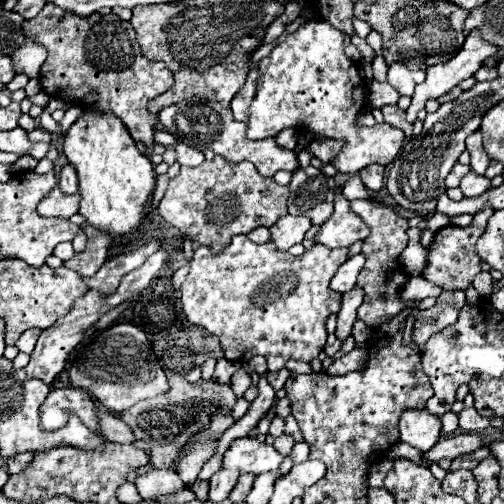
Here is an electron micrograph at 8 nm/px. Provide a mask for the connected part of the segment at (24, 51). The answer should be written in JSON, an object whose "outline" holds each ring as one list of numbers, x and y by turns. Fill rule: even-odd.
{"outline":[[30,39,25,40,24,44,11,56,12,62,16,62,18,74,28,74,30,78,38,76,38,70,46,57,46,49]]}

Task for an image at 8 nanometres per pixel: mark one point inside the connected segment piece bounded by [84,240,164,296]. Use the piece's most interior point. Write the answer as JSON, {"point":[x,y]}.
{"point":[106,280]}

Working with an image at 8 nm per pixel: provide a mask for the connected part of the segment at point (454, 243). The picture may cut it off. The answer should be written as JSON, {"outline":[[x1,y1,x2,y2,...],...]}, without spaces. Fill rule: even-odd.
{"outline":[[484,206,474,216,470,226,466,226,466,228,446,226,446,228,438,230,434,240,432,240,432,244,430,244,430,248,428,248,428,262,426,262,426,266,420,272,406,274,406,278,420,276,420,278,424,278,424,280,428,280,428,282,432,282,436,286,442,286,442,290,452,290,452,292,466,290,472,284,474,276,480,272,480,258,478,258,474,246,476,246,478,236,486,230,486,222,488,222,488,218,492,214,494,214,494,210,490,206]]}

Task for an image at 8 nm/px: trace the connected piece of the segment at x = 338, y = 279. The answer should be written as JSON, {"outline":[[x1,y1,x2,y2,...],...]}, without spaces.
{"outline":[[360,252,360,254,356,254,356,256,352,256,350,260,346,260,340,268,338,268,338,272,334,274,334,278,332,278,332,282,330,282,330,286,332,286,332,290,336,290,336,292,348,292,348,290,352,290,352,286,356,284,356,276,358,276,358,272,362,270,362,266,364,266,364,254]]}

